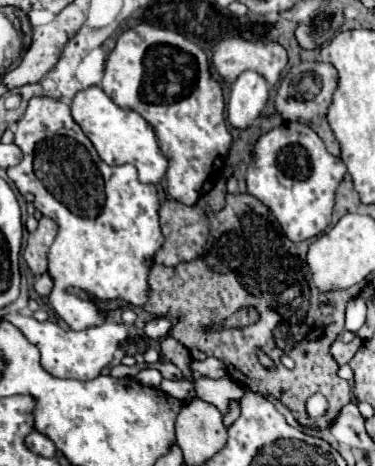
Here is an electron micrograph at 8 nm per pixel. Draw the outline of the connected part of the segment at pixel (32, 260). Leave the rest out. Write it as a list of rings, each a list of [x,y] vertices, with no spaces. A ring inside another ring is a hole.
[[[50,218],[38,220],[38,230],[28,236],[28,244],[24,250],[24,260],[34,276],[40,276],[46,272],[46,254],[50,244],[54,242],[58,232],[58,226]]]

